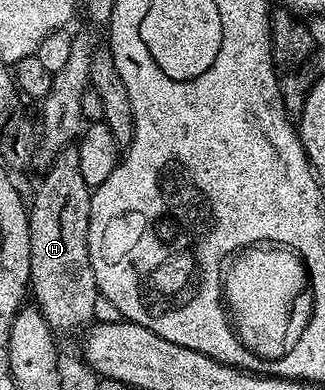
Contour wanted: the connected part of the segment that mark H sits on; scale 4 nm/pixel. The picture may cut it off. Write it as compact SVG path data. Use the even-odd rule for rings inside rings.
M77 148L62 149L48 170L38 194L28 205L30 214L30 288L33 304L59 334L70 333L77 325L89 326L95 320L96 299L100 296L96 275L88 255L91 186L80 179ZM58 177L72 177L61 181Z

